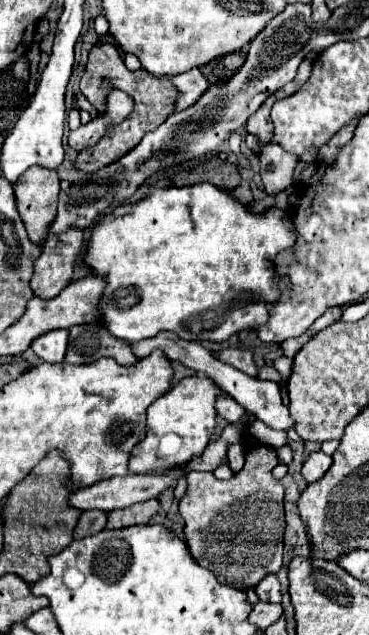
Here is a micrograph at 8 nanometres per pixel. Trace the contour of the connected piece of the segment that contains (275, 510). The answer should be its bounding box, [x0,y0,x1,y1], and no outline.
[180,446,284,590]

